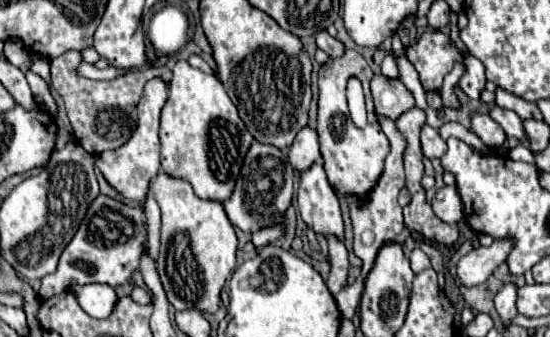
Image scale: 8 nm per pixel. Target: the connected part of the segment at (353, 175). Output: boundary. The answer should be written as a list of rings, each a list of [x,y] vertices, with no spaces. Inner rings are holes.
[[[345,51],[343,57],[331,59],[319,69],[319,119],[317,119],[317,133],[319,133],[319,145],[323,155],[323,167],[327,173],[327,179],[335,193],[341,193],[345,197],[353,195],[359,199],[365,199],[373,187],[377,185],[381,173],[383,173],[383,161],[389,155],[389,139],[381,131],[381,125],[373,111],[373,99],[369,91],[369,81],[373,79],[373,71],[369,63],[357,53],[357,51]],[[351,77],[357,77],[363,85],[365,103],[367,103],[367,127],[357,129],[349,117],[347,109],[347,97],[345,87]]]

